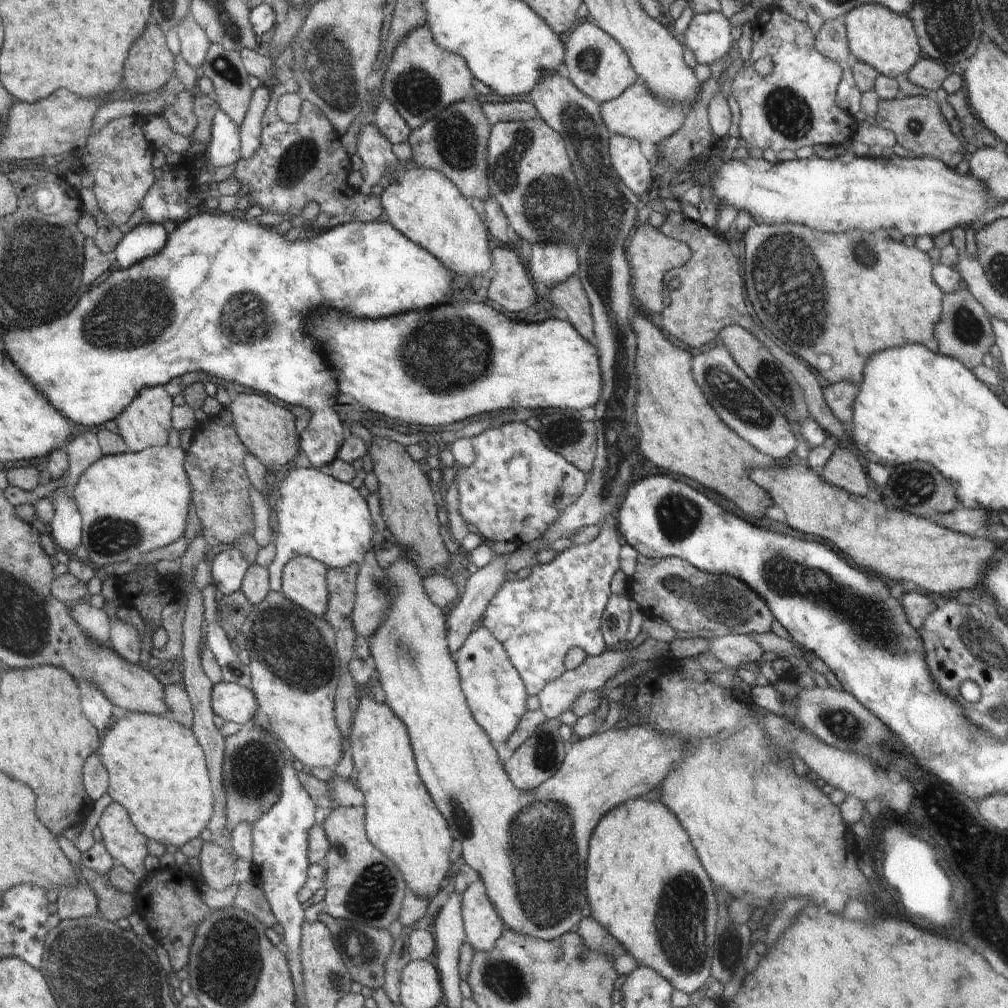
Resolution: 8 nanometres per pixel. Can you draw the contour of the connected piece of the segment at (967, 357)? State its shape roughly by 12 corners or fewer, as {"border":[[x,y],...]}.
{"border":[[968,288],[945,294],[938,351],[969,369],[994,344]]}

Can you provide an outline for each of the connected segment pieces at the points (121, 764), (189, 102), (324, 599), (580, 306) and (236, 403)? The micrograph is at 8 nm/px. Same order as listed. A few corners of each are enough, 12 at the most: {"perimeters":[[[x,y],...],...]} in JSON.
{"perimeters":[[[128,711],[103,736],[109,794],[185,849],[216,792],[198,736]],[[186,89],[162,112],[185,137],[198,126],[194,98]],[[306,555],[284,565],[281,592],[323,618],[329,567]],[[577,274],[545,295],[596,347],[588,293]],[[264,394],[228,409],[249,454],[286,466],[300,442],[294,414]]]}

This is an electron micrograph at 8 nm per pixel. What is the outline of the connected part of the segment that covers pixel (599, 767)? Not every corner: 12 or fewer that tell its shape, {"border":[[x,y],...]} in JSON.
{"border":[[426,570],[370,639],[421,779],[506,929],[578,933],[598,820],[692,742],[574,738],[514,788]]}

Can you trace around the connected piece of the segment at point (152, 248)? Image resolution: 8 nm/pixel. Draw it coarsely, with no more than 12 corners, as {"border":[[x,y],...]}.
{"border":[[142,222],[116,249],[121,268],[160,254],[164,224]]}

